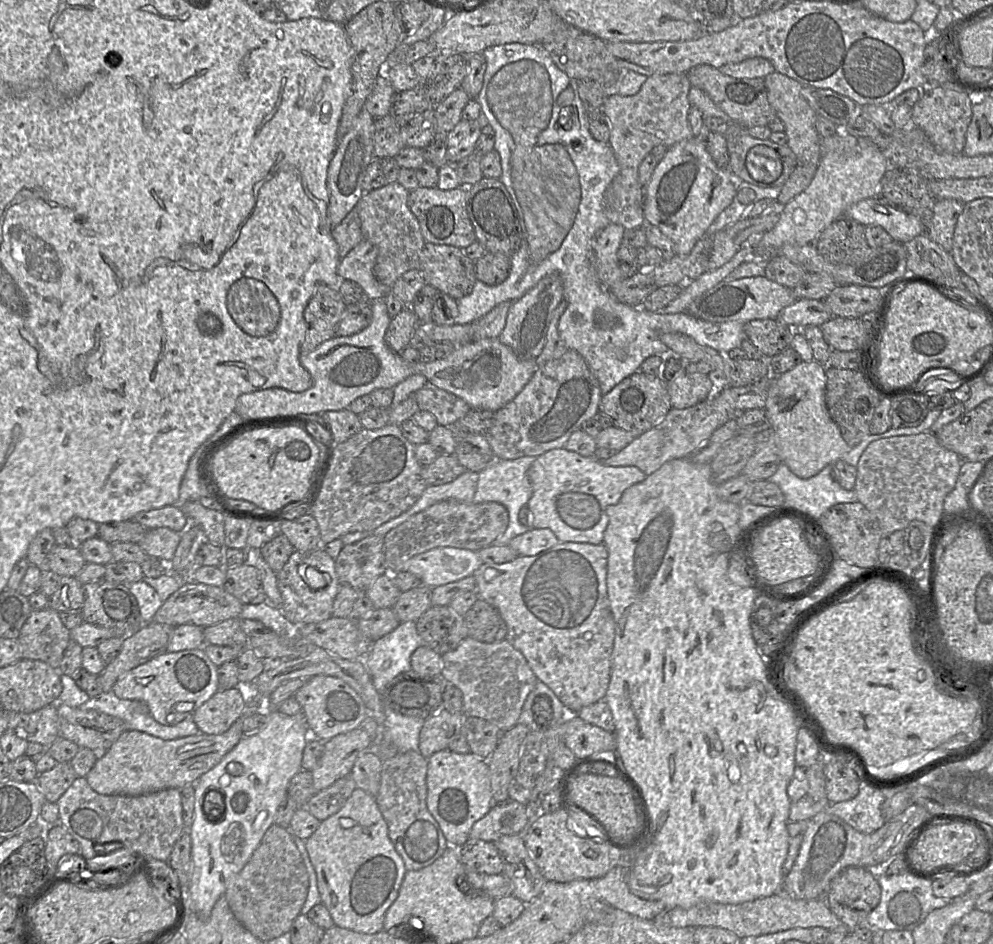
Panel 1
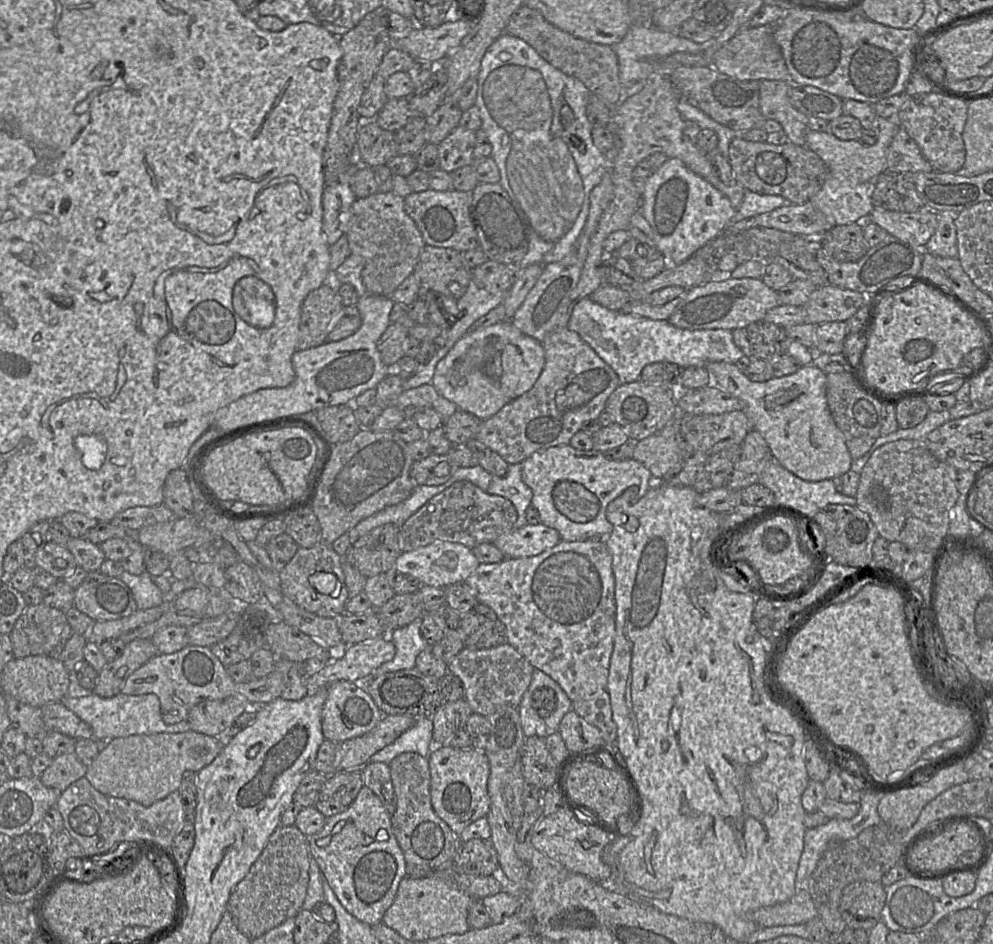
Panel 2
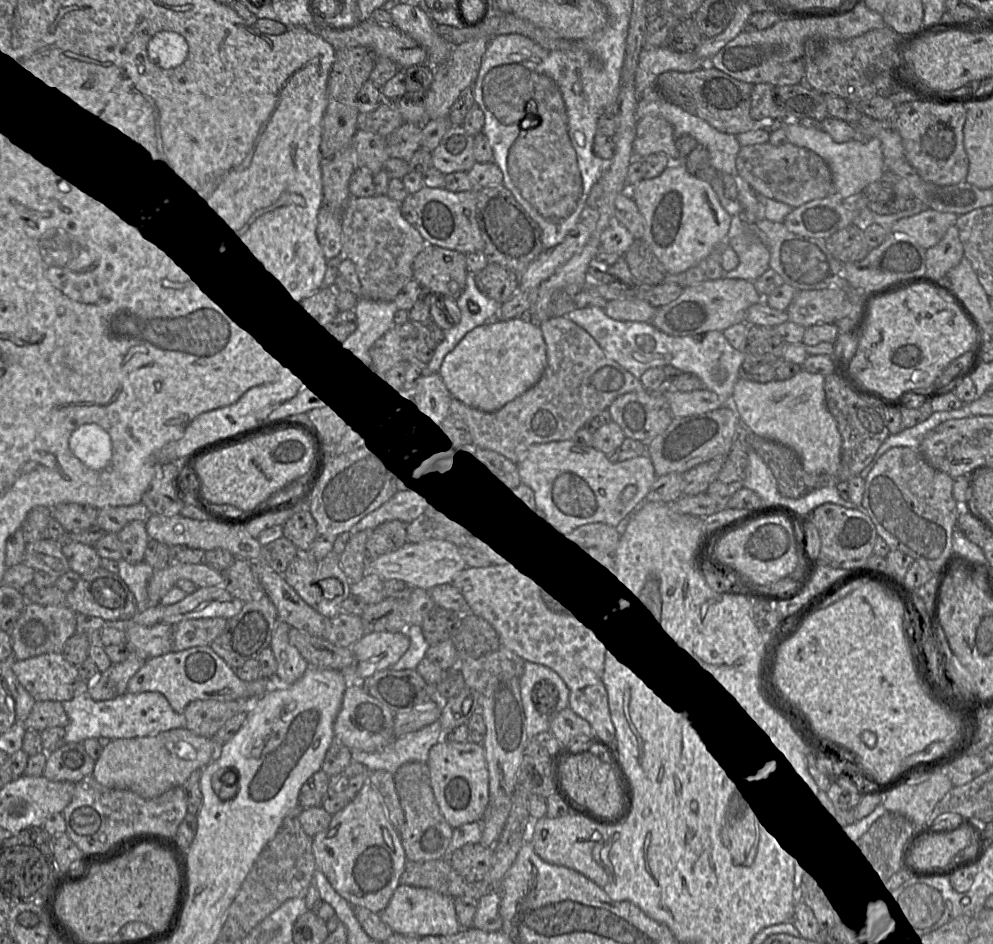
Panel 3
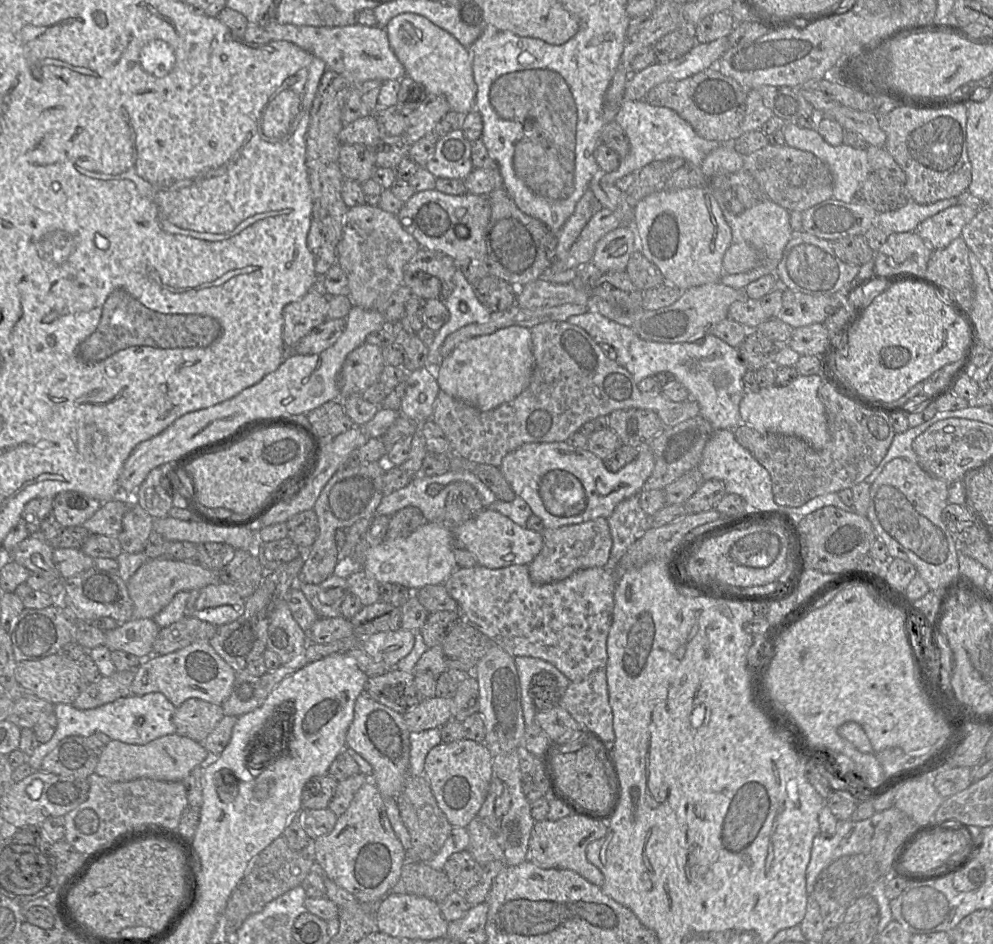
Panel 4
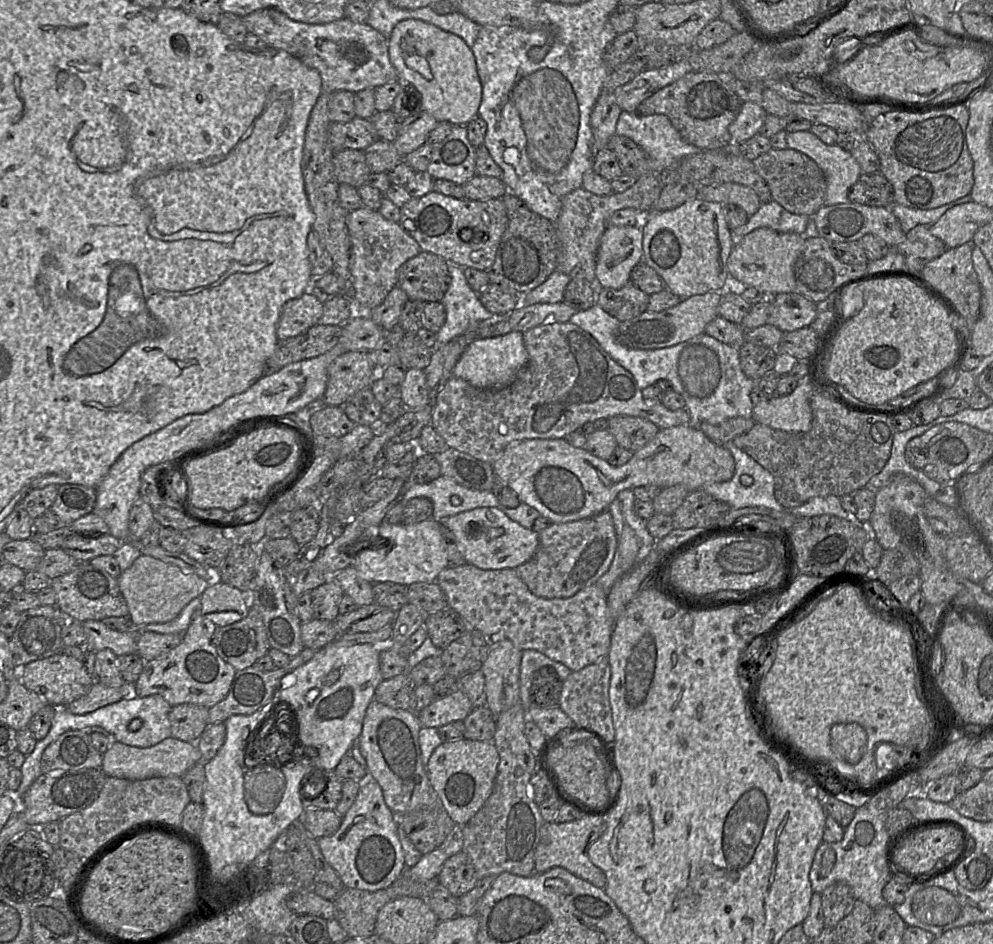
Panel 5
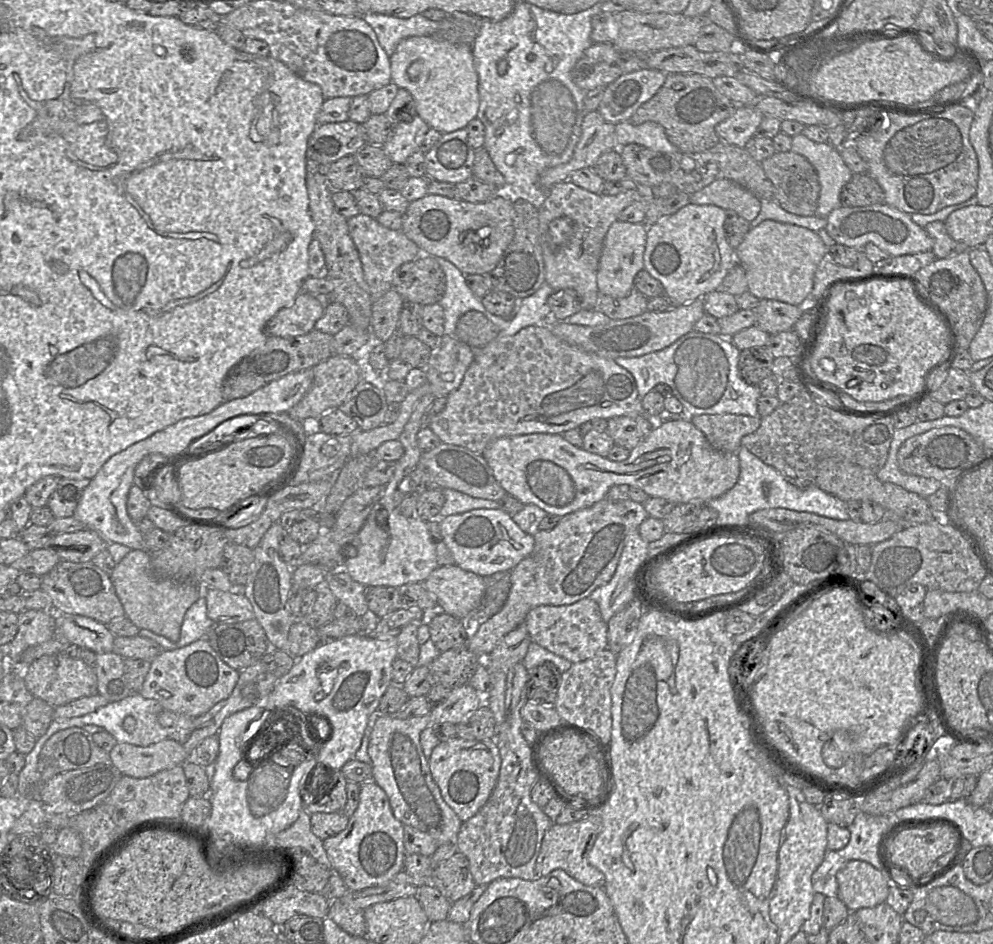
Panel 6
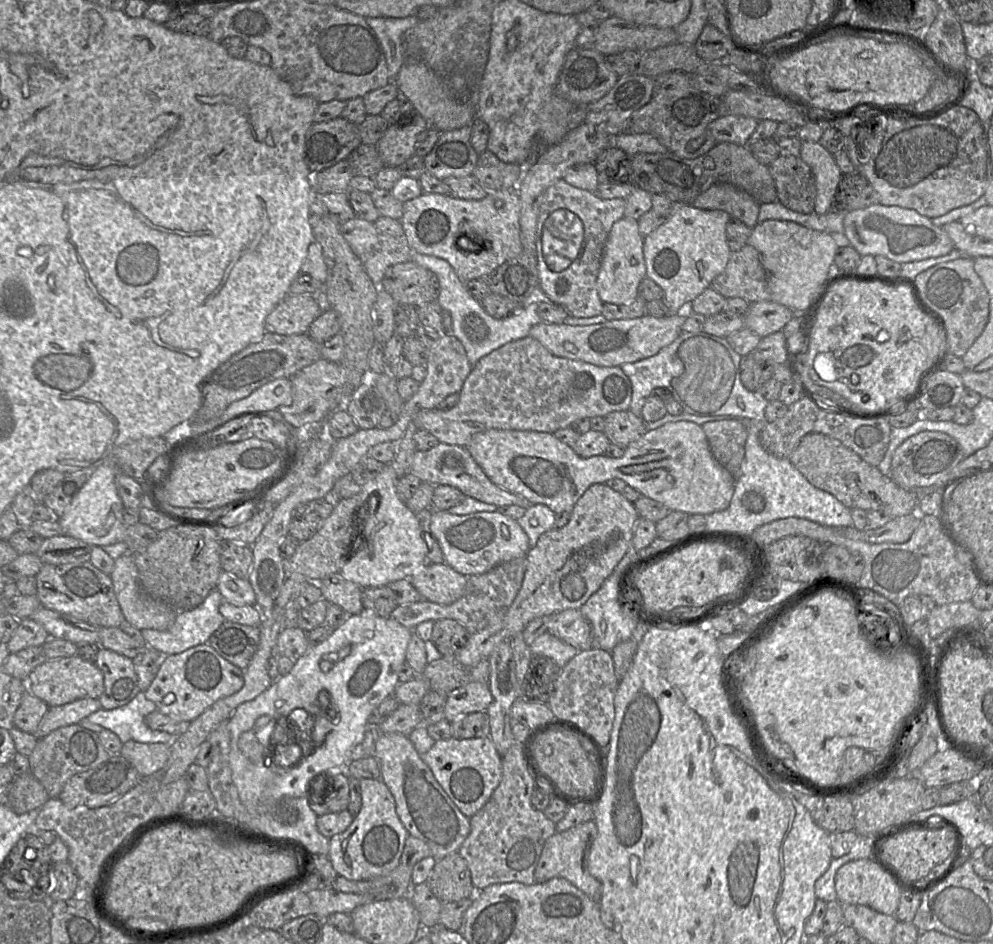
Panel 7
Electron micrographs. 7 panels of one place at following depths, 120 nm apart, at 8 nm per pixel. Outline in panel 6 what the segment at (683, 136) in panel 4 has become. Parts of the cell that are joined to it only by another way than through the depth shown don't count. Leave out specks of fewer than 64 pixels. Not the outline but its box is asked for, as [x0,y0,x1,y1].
[615,121,679,153]

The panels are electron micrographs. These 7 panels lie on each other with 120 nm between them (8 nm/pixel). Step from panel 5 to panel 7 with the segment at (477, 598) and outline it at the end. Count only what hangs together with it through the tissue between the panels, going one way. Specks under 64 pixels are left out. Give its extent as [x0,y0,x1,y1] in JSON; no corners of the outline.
[410,563,593,652]

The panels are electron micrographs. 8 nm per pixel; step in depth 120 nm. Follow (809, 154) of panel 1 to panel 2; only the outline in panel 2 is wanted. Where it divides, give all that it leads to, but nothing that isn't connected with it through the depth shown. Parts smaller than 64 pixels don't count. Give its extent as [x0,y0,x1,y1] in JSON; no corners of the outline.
[760,80,808,146]

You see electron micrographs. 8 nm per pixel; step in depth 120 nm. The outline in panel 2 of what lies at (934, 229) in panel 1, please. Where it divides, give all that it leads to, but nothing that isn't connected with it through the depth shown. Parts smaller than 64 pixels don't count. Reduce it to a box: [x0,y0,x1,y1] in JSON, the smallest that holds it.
[924,211,958,257]

